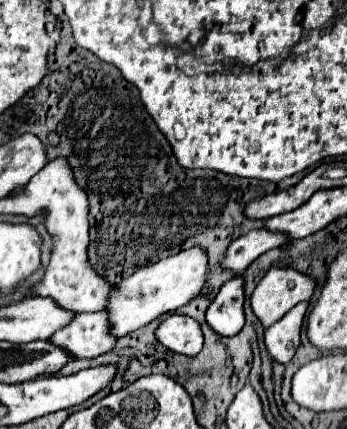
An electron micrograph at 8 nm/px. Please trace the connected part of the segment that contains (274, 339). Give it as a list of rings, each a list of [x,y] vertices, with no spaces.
[[[299,302],[293,306],[275,326],[265,330],[265,344],[273,360],[289,364],[301,344],[301,326],[305,320],[305,312],[309,302]]]

